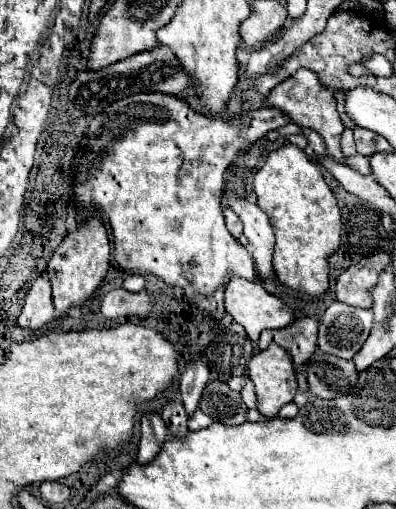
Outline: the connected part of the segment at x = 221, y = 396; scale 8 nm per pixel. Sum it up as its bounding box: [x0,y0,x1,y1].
[199,382,247,426]

